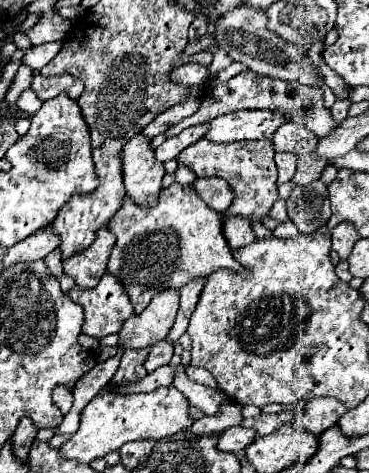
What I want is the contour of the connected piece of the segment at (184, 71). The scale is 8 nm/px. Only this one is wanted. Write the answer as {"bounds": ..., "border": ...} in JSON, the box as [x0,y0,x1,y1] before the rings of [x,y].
{"bounds":[171,63,209,87],"border":[[[185,63],[179,65],[177,69],[171,71],[171,81],[175,81],[177,85],[183,87],[193,87],[193,85],[201,85],[209,79],[209,71],[205,65],[197,65],[197,63]]]}

